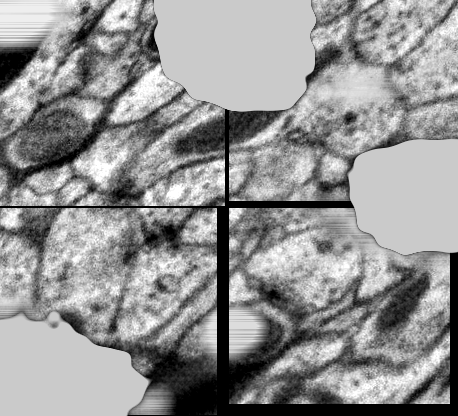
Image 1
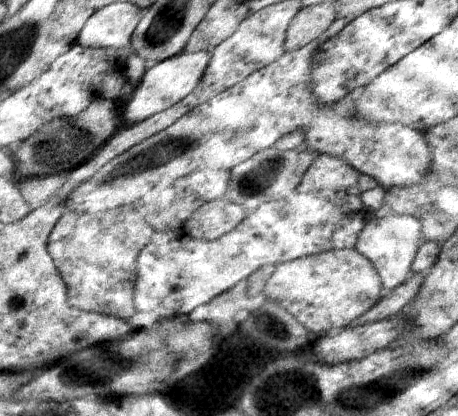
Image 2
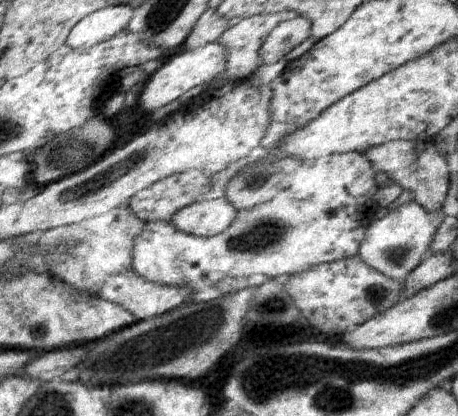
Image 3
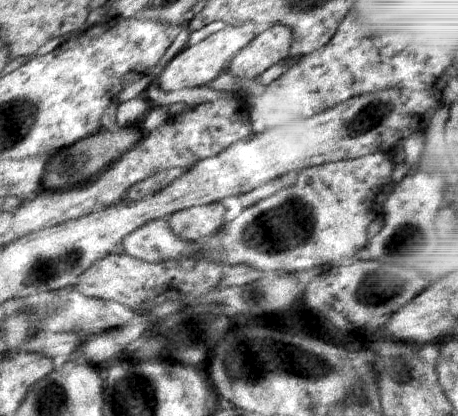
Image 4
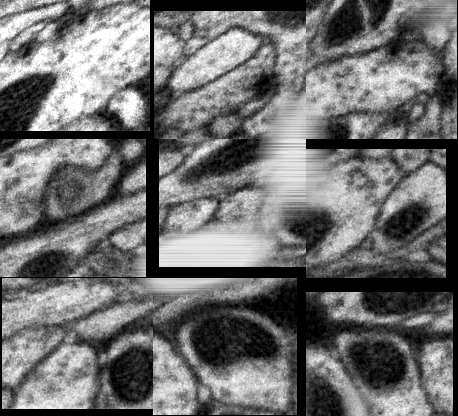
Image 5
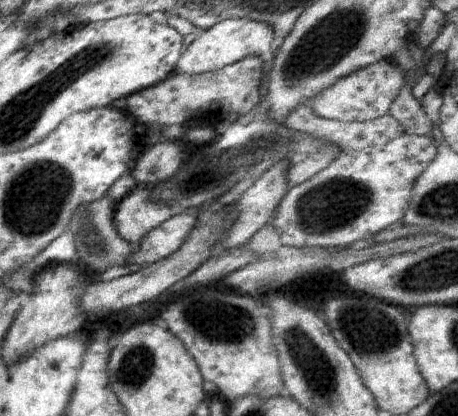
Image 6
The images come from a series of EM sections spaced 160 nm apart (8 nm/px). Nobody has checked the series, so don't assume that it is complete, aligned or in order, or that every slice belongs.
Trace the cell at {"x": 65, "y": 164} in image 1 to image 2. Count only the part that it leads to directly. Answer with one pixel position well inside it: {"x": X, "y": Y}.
{"x": 40, "y": 190}

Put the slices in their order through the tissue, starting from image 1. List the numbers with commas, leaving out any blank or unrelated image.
1, 2, 3, 4, 5, 6

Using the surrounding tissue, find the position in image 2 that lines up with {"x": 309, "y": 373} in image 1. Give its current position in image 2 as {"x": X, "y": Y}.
{"x": 318, "y": 385}

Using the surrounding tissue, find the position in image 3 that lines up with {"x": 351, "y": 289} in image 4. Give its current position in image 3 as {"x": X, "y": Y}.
{"x": 351, "y": 289}

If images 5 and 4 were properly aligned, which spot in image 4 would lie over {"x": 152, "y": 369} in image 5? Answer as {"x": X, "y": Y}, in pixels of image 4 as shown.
{"x": 150, "y": 376}

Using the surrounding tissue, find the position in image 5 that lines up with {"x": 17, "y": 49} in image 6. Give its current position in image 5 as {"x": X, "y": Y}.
{"x": 14, "y": 41}

